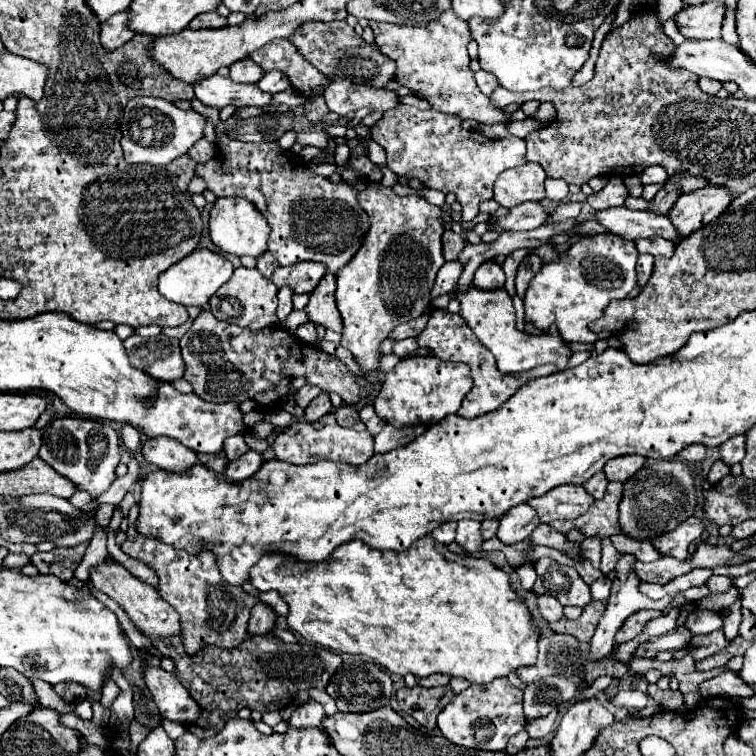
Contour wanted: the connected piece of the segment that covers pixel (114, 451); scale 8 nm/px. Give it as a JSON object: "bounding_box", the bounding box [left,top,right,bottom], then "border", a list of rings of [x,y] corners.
{"bounding_box":[39,418,119,498],"border":[[[57,418],[43,430],[43,442],[39,456],[55,468],[61,476],[71,480],[79,490],[89,492],[91,498],[99,498],[115,480],[115,468],[119,464],[119,436],[107,422],[89,418]]]}

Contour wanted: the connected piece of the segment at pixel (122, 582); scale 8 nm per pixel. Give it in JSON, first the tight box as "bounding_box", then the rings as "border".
{"bounding_box":[91,560,181,638],"border":[[[105,560],[101,566],[91,570],[91,584],[101,590],[103,594],[107,594],[109,598],[113,598],[131,618],[131,622],[149,638],[169,638],[169,636],[181,636],[181,624],[179,624],[179,614],[175,612],[175,608],[165,602],[163,598],[159,598],[157,590],[145,582],[141,582],[139,578],[135,578],[133,574],[129,574],[119,562],[109,562]]]}

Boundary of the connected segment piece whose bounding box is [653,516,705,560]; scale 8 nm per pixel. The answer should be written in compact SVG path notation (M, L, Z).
M693 516L685 524L681 524L673 534L665 534L665 538L655 538L653 544L661 554L673 556L677 560L685 560L689 544L695 542L703 530L705 530L703 520Z

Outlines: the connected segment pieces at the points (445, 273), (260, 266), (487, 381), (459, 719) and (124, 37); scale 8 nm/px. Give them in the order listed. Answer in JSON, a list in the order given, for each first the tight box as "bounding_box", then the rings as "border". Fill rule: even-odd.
[{"bounding_box":[433,260,463,296],"border":[[[459,260],[445,262],[437,274],[437,280],[433,286],[433,296],[451,294],[457,288],[457,280],[459,280],[461,272],[463,272],[463,264]]]},{"bounding_box":[257,252,279,278],"border":[[[265,252],[265,254],[261,254],[259,258],[257,258],[257,270],[265,276],[265,278],[271,278],[271,274],[273,274],[273,270],[279,266],[279,262],[273,258],[273,254],[269,254],[269,252]]]},{"bounding_box":[417,310,557,418],"border":[[[433,310],[431,312],[425,330],[417,336],[417,344],[419,344],[419,348],[429,348],[431,354],[435,358],[439,358],[439,360],[465,362],[471,368],[473,388],[467,392],[467,396],[463,400],[463,406],[457,412],[463,418],[477,418],[477,416],[483,416],[483,414],[487,414],[491,410],[497,410],[527,380],[533,380],[533,378],[539,378],[539,376],[547,376],[547,374],[557,372],[557,366],[545,364],[545,366],[537,366],[537,368],[533,368],[529,372],[521,372],[521,374],[501,374],[497,370],[495,362],[493,362],[493,356],[489,356],[489,352],[485,350],[485,346],[481,346],[481,342],[477,342],[477,336],[471,334],[469,326],[461,324],[459,314],[451,314],[451,312],[445,312],[445,310]]]},{"bounding_box":[437,678,527,750],"border":[[[497,678],[487,686],[477,684],[469,686],[469,690],[453,696],[453,702],[449,702],[449,706],[445,706],[445,710],[441,710],[437,718],[437,726],[449,742],[465,748],[485,748],[485,750],[505,750],[509,738],[523,730],[525,722],[527,720],[523,714],[523,692],[511,686],[507,678]],[[483,716],[491,716],[491,726],[495,730],[491,738],[475,740],[475,728],[483,722]]]},{"bounding_box":[101,10,135,52],"border":[[[125,10],[125,12],[115,14],[113,18],[109,18],[101,24],[101,46],[105,48],[105,52],[117,50],[119,46],[127,44],[135,36],[127,28],[127,18],[129,18],[129,12]]]}]

